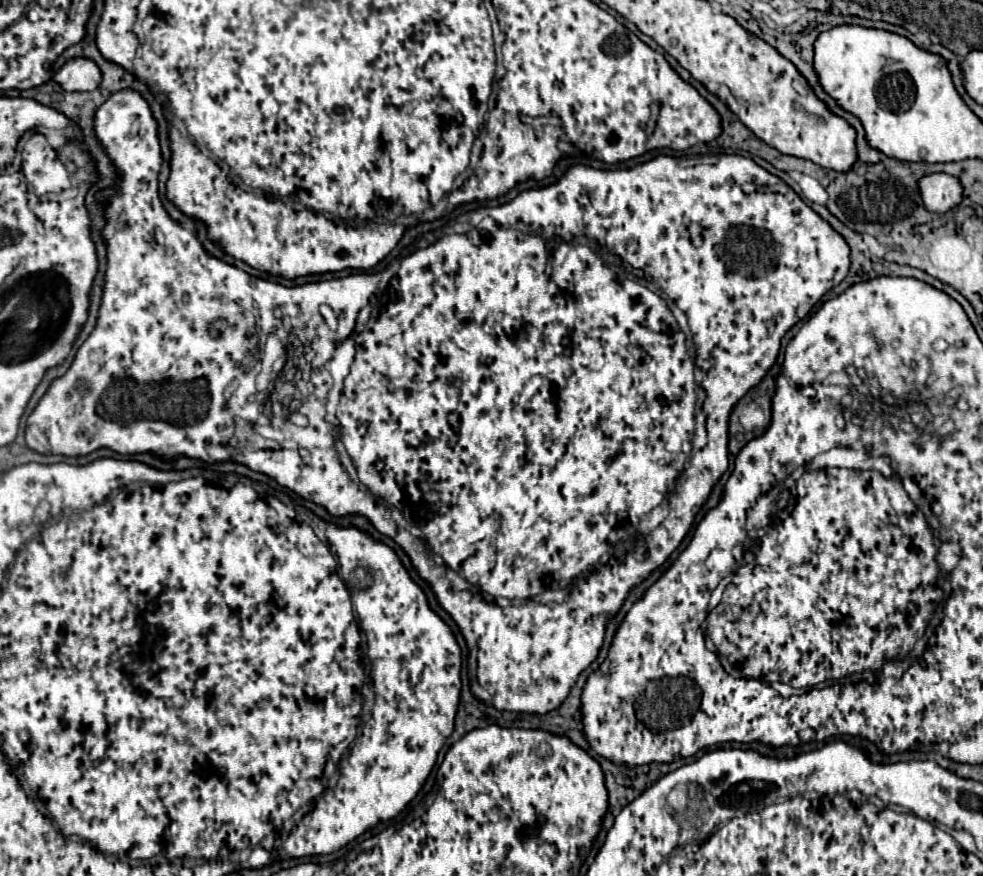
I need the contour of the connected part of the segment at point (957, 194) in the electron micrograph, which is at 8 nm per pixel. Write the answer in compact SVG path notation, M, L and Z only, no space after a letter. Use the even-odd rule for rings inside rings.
M931 174L919 180L919 190L927 210L947 212L961 202L961 186L949 174Z

